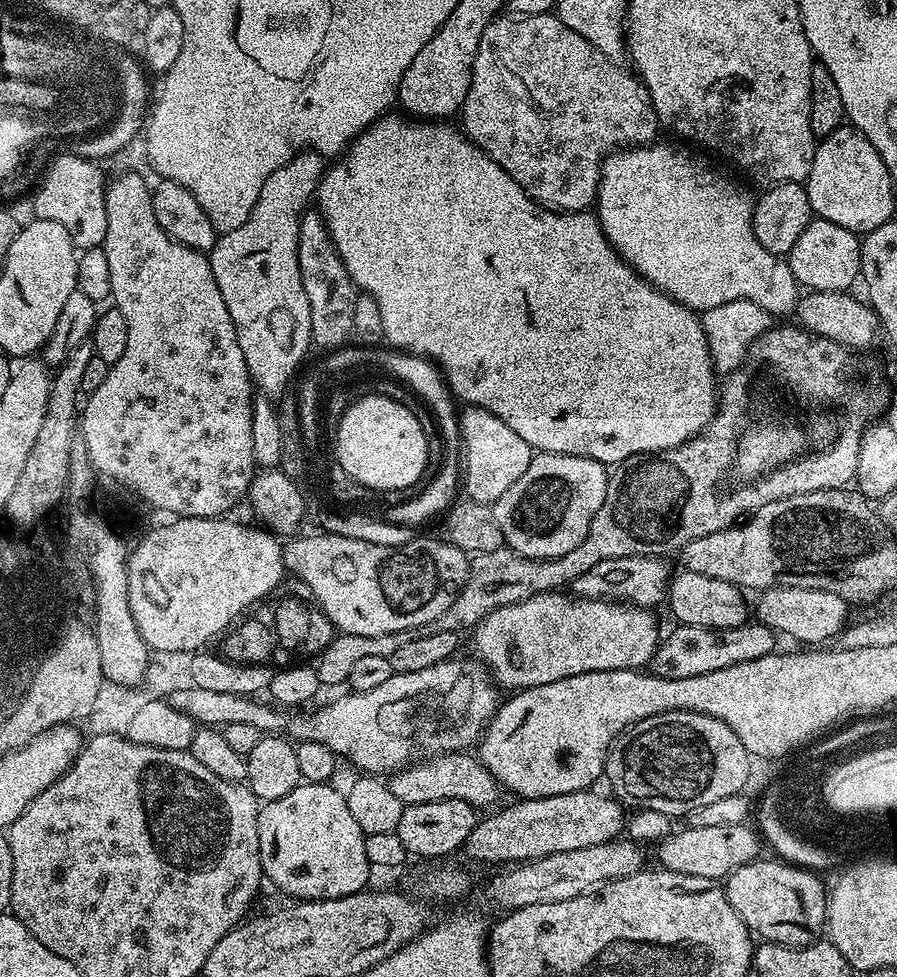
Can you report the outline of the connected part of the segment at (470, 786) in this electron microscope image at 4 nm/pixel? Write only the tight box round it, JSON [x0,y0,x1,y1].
[387,752,502,809]

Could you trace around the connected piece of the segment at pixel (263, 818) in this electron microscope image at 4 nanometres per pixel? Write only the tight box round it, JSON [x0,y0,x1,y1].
[258,782,370,901]

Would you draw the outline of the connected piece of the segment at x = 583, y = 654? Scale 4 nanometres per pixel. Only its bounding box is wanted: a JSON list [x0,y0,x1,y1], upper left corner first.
[472,591,662,690]

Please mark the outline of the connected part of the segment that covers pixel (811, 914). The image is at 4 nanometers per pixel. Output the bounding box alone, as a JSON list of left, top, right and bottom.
[723,858,829,948]

